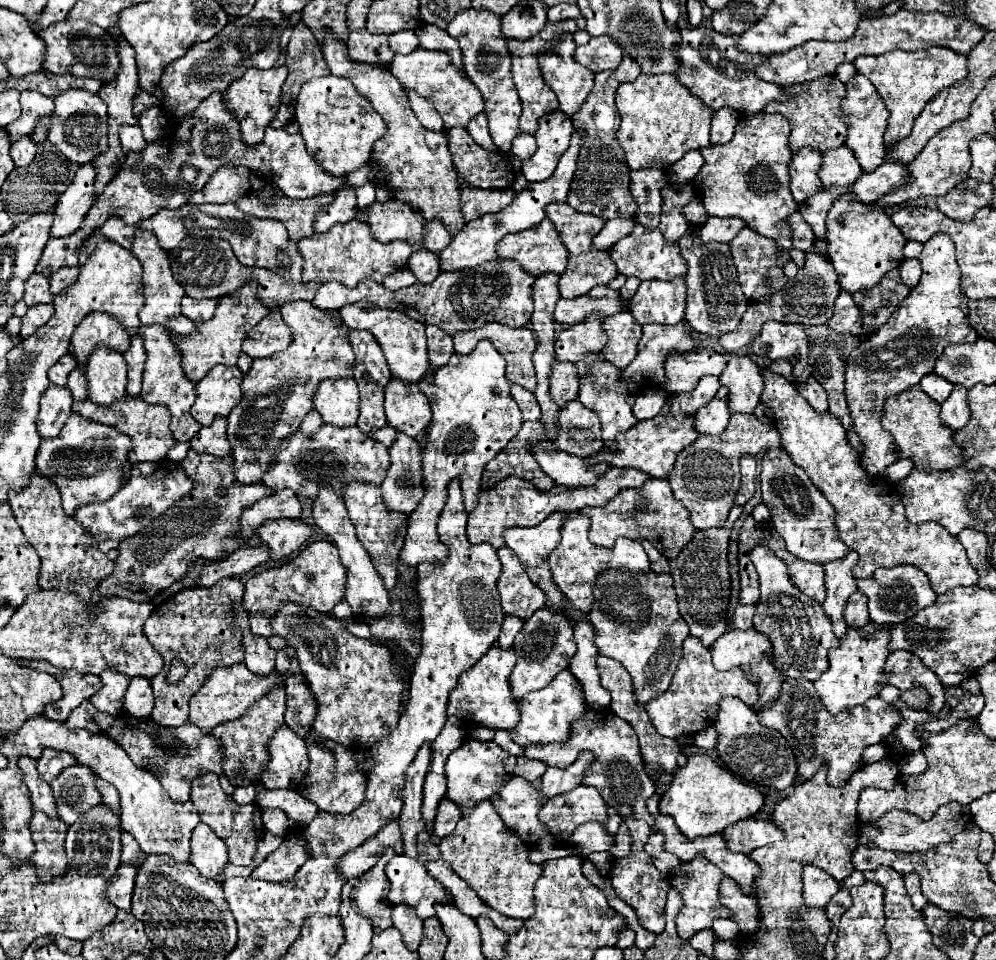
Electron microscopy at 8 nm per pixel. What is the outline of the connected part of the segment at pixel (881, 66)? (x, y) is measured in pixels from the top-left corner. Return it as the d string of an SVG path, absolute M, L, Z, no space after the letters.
M929 48L921 52L887 52L885 56L859 56L853 64L857 72L871 80L871 84L877 88L879 98L889 110L889 126L885 132L887 146L909 136L913 120L937 92L967 76L967 58L957 56L957 52L949 52L949 48Z

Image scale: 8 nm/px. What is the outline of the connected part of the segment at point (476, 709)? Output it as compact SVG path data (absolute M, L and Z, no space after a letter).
M493 646L473 668L461 674L457 688L449 694L447 714L457 716L461 722L479 722L495 730L513 728L519 720L517 702L513 702L513 696L509 692L509 676L513 666L515 666L515 652Z

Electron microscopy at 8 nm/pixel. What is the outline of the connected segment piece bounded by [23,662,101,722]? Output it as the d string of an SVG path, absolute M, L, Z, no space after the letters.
M23 662L23 664L29 664L31 668L37 668L37 670L43 670L43 672L55 676L59 680L59 684L63 686L63 692L65 692L63 698L57 704L45 708L45 714L57 722L65 722L67 716L71 714L71 710L75 710L83 700L89 700L97 692L97 688L101 688L101 680L95 674L61 672L45 662Z

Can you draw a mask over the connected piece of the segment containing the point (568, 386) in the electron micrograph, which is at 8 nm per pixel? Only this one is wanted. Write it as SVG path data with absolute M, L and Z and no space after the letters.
M555 360L549 382L551 382L551 396L561 408L565 408L567 402L577 398L579 380L577 380L577 368L573 364Z

